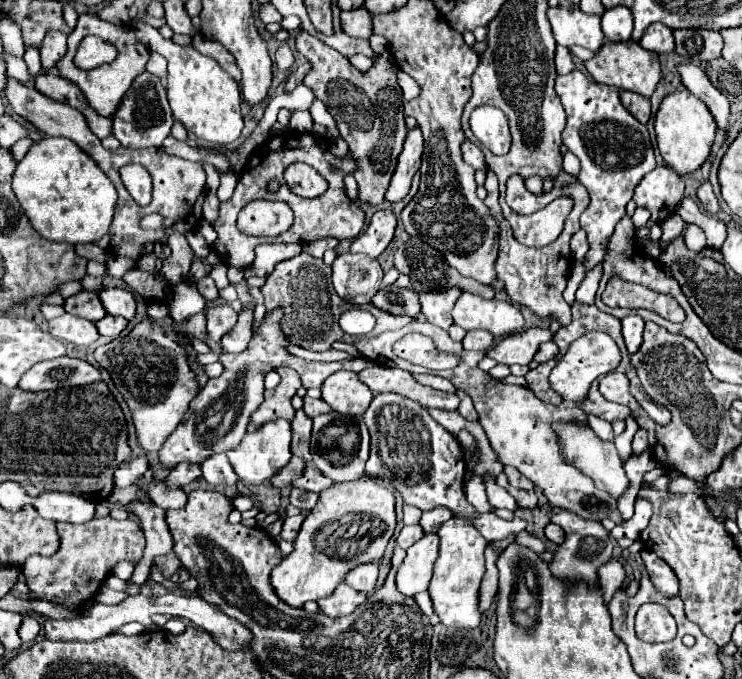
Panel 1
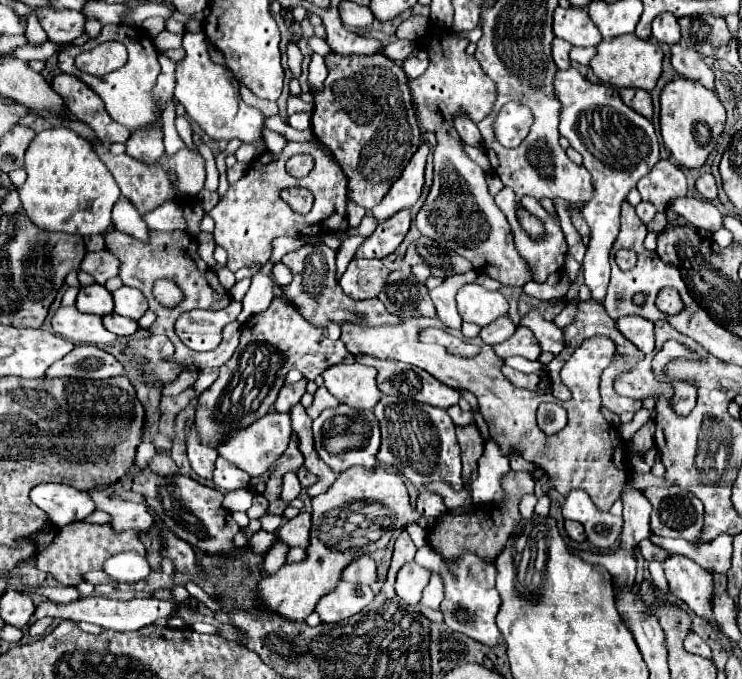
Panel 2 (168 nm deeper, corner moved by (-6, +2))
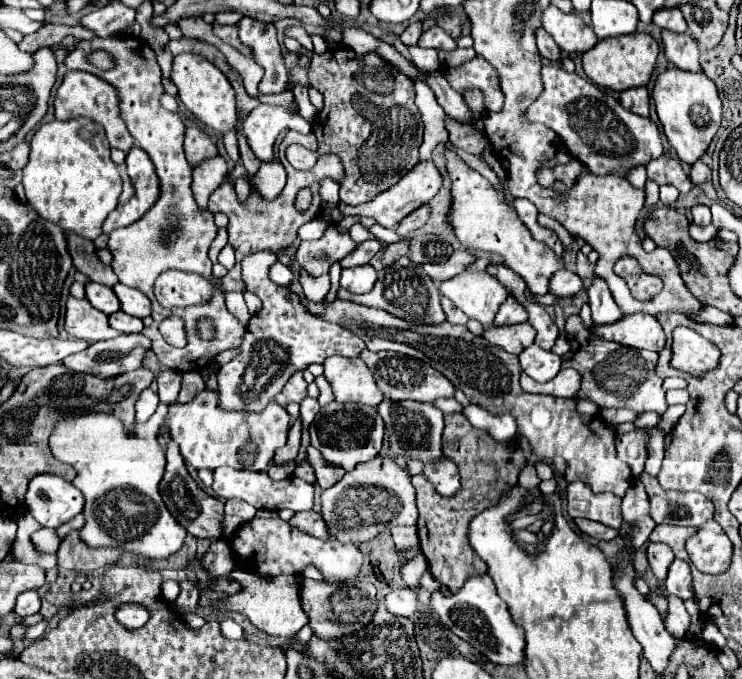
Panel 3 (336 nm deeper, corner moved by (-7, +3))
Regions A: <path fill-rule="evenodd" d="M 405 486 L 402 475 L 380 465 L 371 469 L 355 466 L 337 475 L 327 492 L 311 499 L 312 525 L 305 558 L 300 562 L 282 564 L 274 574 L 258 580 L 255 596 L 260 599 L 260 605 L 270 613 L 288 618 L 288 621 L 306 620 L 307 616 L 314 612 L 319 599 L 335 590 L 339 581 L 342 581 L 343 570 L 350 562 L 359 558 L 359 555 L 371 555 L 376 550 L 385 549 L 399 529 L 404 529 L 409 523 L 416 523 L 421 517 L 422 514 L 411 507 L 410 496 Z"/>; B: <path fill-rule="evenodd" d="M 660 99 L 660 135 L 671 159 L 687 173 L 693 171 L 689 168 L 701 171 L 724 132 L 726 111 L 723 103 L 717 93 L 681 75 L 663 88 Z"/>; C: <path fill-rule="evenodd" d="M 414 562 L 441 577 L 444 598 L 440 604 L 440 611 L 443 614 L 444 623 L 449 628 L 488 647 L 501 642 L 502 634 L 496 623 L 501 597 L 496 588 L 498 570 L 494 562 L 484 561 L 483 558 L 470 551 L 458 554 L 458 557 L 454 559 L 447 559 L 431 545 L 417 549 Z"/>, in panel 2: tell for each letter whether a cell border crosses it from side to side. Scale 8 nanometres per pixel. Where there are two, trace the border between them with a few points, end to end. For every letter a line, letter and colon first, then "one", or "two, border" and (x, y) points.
A: one
B: one
C: one

